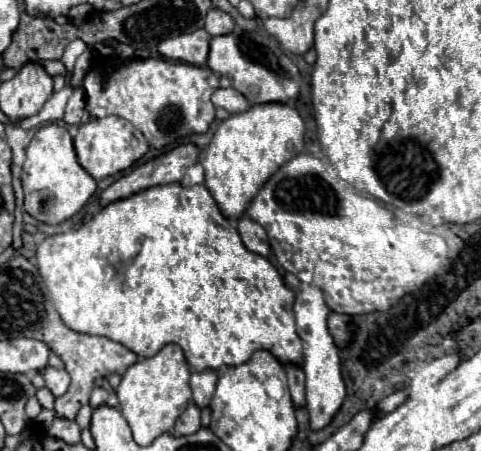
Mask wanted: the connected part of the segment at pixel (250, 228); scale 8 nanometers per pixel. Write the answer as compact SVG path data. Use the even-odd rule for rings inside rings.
M240 216L238 218L238 232L240 232L244 246L250 252L256 252L260 256L268 256L268 252L270 252L268 236L266 236L266 230L262 226L258 226L258 222L250 220L248 216Z

